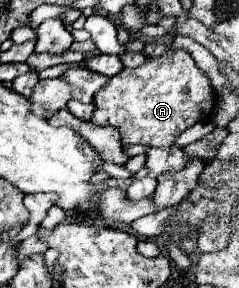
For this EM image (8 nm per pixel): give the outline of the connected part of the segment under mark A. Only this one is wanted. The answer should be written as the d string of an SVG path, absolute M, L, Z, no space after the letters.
M168 49L160 57L148 57L144 65L136 69L122 69L118 75L110 77L108 83L94 95L94 101L98 105L96 113L92 115L92 123L96 125L110 125L120 131L122 141L126 145L150 145L150 147L170 147L174 139L188 127L192 127L198 121L208 121L212 115L212 109L218 103L218 97L210 85L208 75L198 69L194 59L188 51L174 51Z

